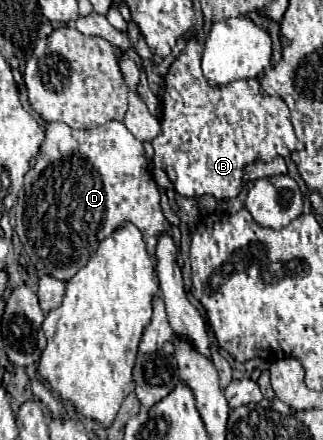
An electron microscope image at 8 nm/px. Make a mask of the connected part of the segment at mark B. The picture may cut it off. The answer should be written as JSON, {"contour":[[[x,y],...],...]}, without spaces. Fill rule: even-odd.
{"contour":[[[190,39],[164,77],[160,119],[162,133],[152,139],[154,163],[156,167],[166,171],[178,195],[198,197],[204,193],[212,193],[216,199],[228,199],[236,197],[242,191],[246,165],[256,161],[270,163],[276,155],[290,157],[290,153],[300,151],[304,145],[294,135],[288,105],[280,97],[266,95],[258,79],[236,79],[228,85],[212,87],[200,69],[202,51],[204,45],[198,39]]]}

